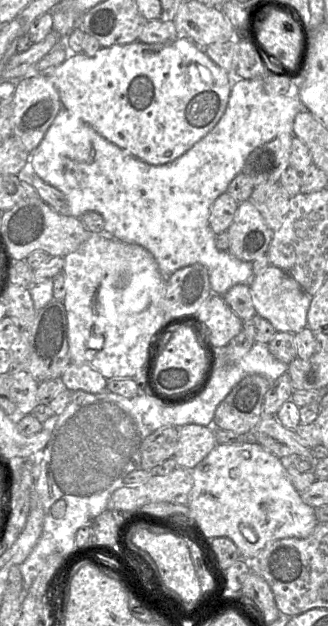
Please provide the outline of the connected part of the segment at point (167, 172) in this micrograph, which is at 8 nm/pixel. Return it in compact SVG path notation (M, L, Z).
M263 78L244 79L235 83L231 87L228 104L224 114L216 126L206 134L200 141L198 141L189 151L181 156L176 161L160 167L153 167L141 163L124 153L115 145L103 138L94 128L81 120L77 115L70 112L67 109L62 109L56 116L52 125L46 132L43 140L39 146L30 153L30 168L46 183L60 190L67 198L69 203L69 215L81 218L85 213L89 211L98 212L104 218L104 233L108 236L119 240L120 242L128 245L134 245L144 250L156 263L160 269L163 277L165 278L173 271L192 264L201 264L208 271L210 288L212 293L218 295L224 295L231 287L237 284L249 283L253 277L252 262L242 261L229 252L220 252L215 246L215 234L211 231L208 223L209 211L214 200L222 193L226 193L226 189L230 181L239 173L242 172L243 165L248 155L257 147L275 139L277 136L289 133L293 134L293 123L296 115L305 110L303 104L298 97L286 97L286 96L272 96L265 92L263 87Z

